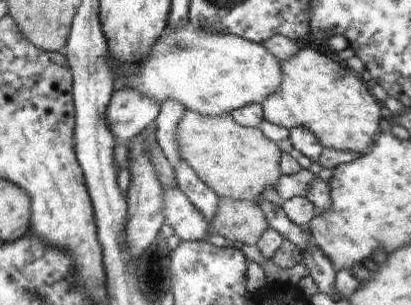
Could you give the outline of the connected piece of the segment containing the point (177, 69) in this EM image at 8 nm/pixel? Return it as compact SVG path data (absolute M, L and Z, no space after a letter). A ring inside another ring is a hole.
M191 24L175 29L166 27L159 41L151 47L147 59L143 59L143 67L133 75L117 65L113 57L108 59L116 88L135 89L159 105L173 99L189 111L213 117L230 114L246 105L263 103L283 81L281 61L271 55L264 44L231 34L217 35ZM120 83L123 83L123 88Z

